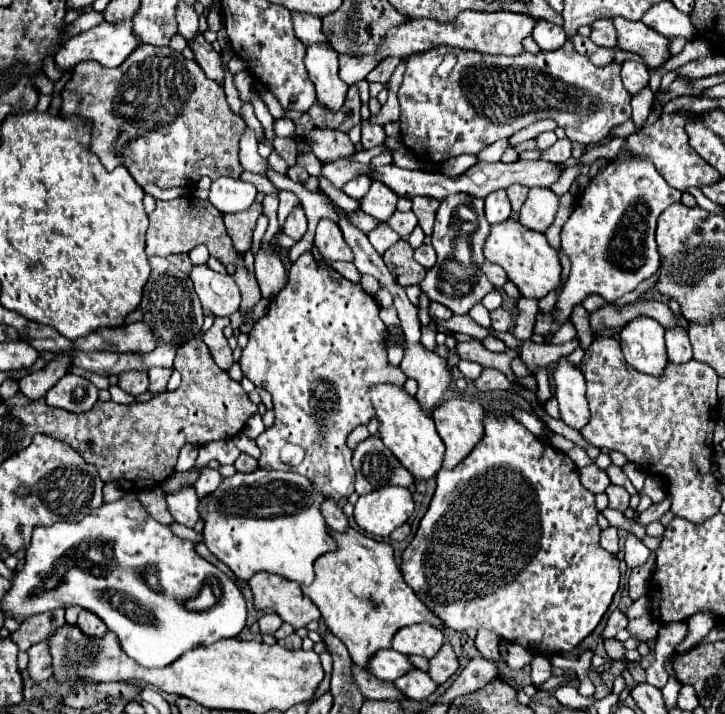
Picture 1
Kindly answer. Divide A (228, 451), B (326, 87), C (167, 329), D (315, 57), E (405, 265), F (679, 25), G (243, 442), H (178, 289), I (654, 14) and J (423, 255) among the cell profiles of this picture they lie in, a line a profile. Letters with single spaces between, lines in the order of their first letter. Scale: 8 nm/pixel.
A
B D
C H
E
F I
G
J

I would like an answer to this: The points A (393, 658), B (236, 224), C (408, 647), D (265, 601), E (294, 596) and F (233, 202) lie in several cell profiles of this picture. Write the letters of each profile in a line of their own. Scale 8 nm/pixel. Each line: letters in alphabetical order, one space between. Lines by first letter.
A
B
C
D E
F

